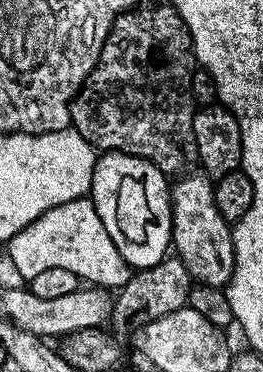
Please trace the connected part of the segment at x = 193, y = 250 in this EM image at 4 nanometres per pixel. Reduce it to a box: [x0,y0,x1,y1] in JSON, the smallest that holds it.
[170,173,235,288]

